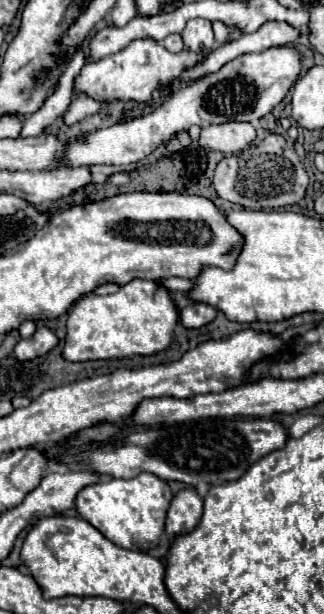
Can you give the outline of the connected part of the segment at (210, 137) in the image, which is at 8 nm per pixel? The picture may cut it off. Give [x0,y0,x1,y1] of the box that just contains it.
[198,122,256,154]

